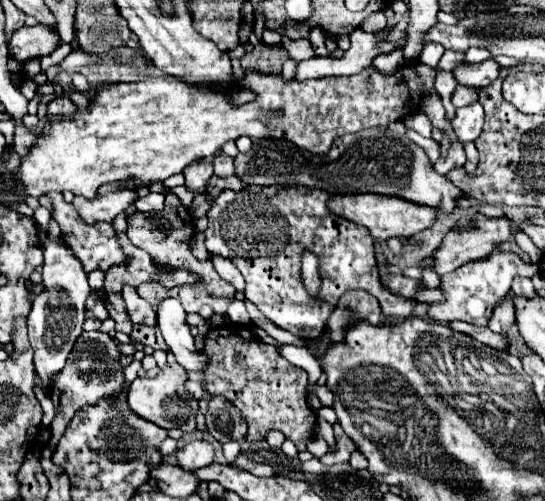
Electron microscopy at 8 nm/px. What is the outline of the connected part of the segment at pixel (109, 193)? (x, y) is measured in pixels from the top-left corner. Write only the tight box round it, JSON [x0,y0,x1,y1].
[73,184,139,224]

